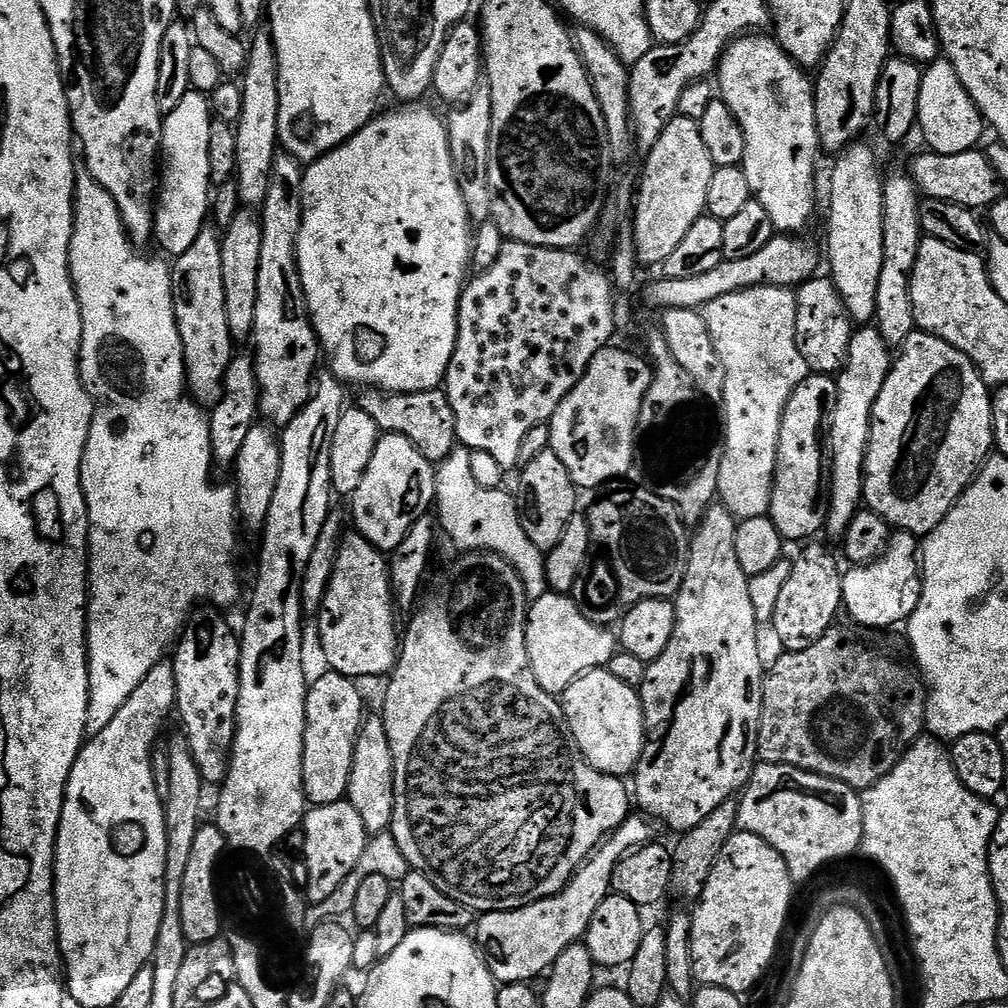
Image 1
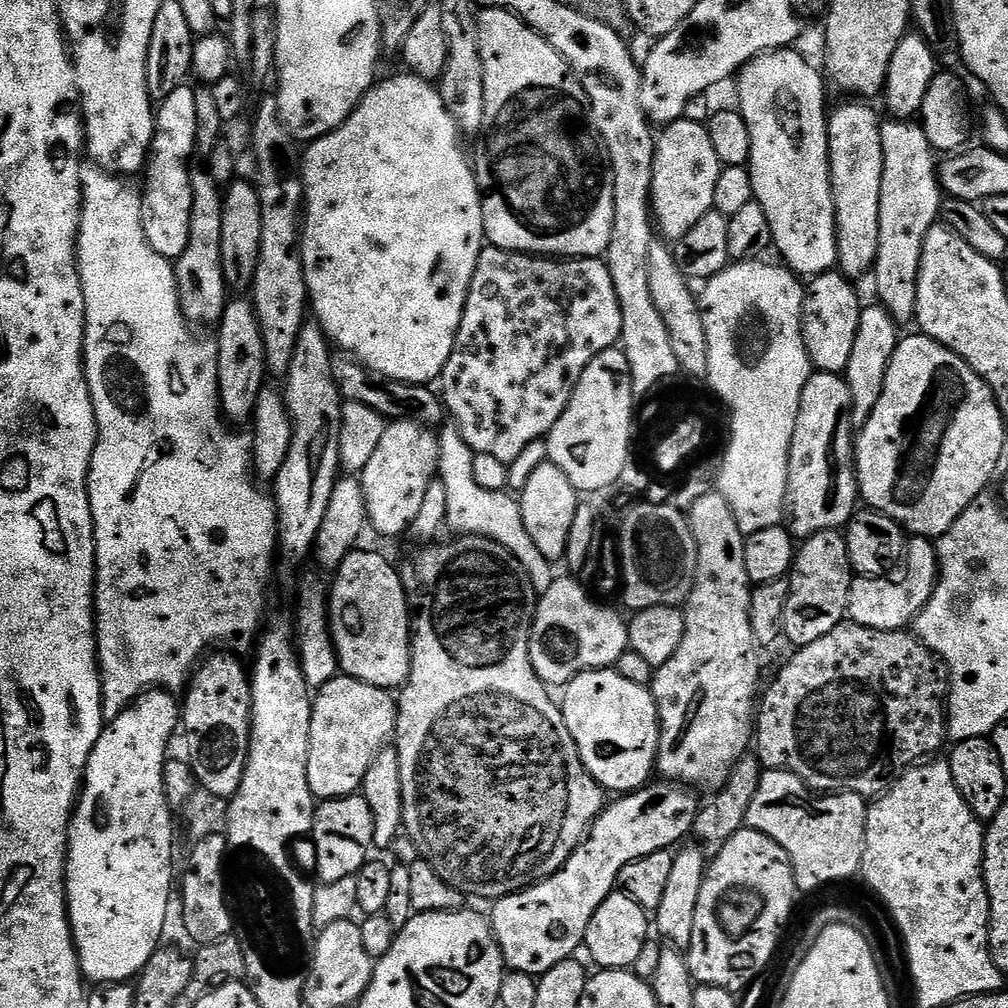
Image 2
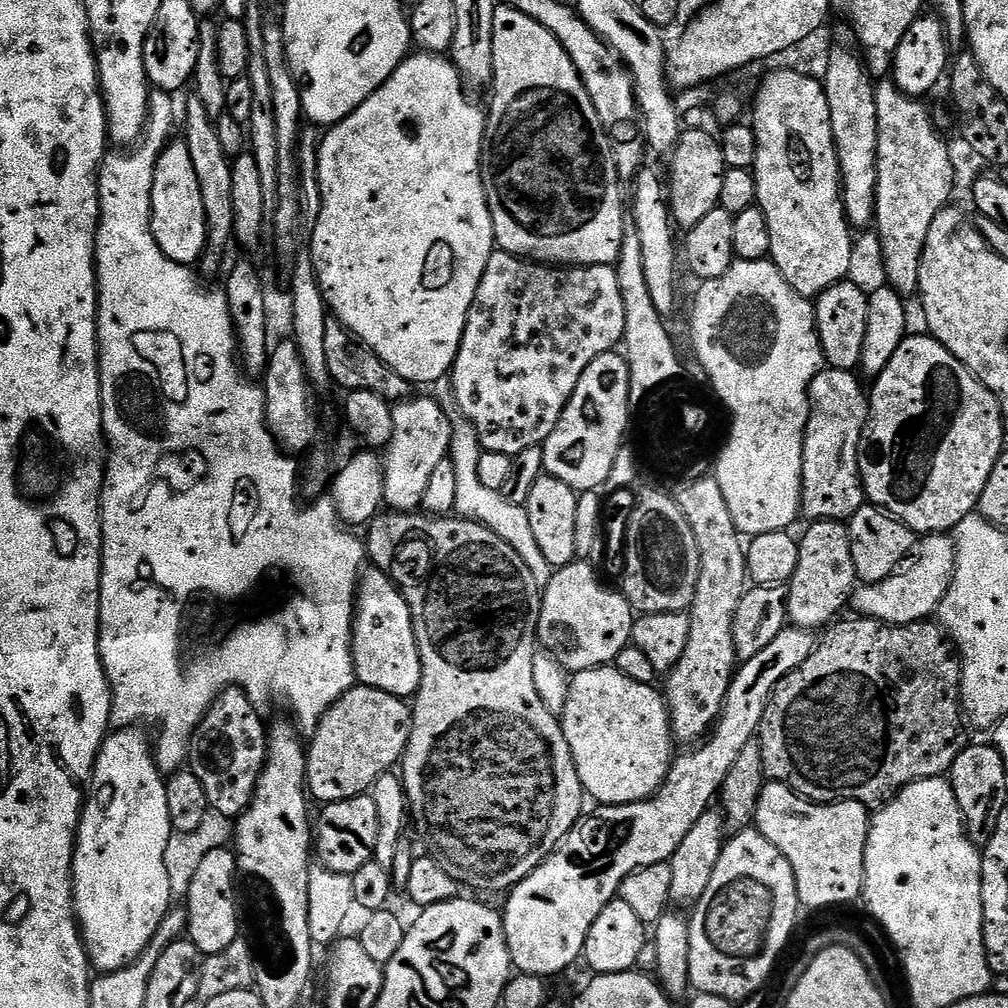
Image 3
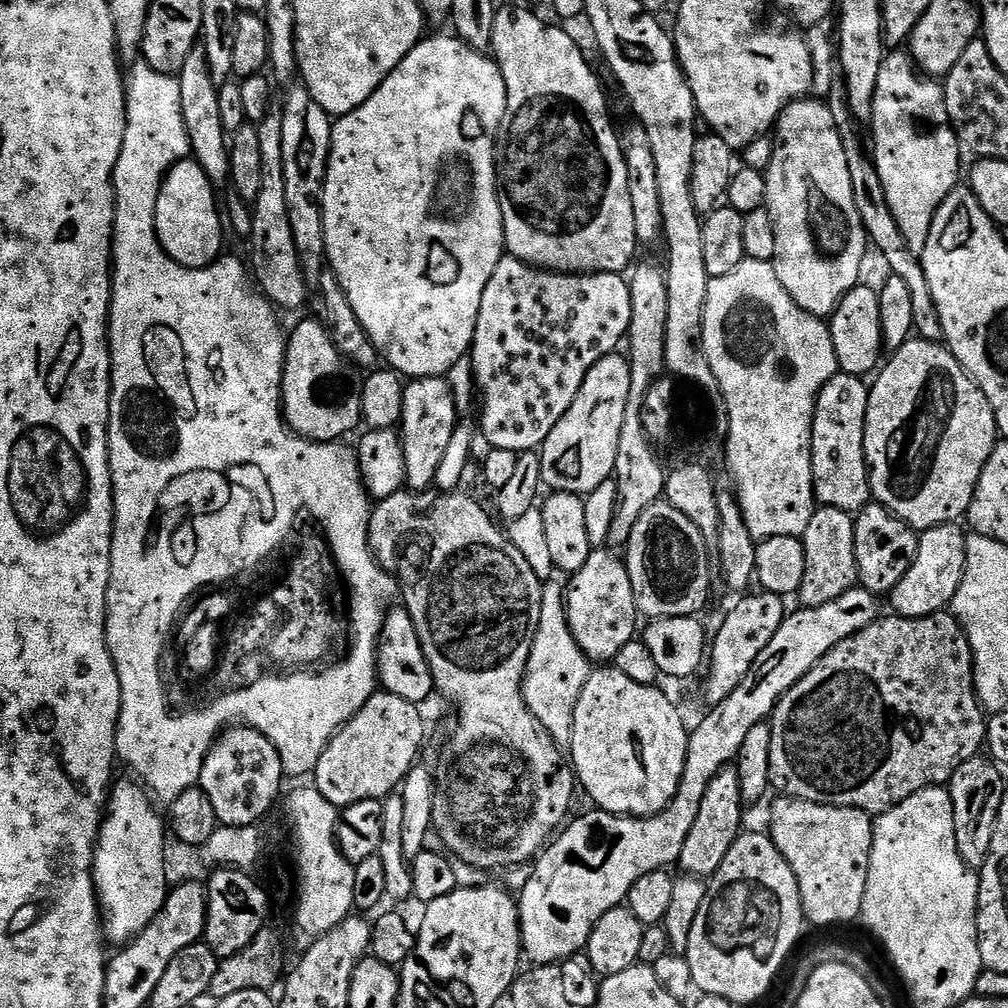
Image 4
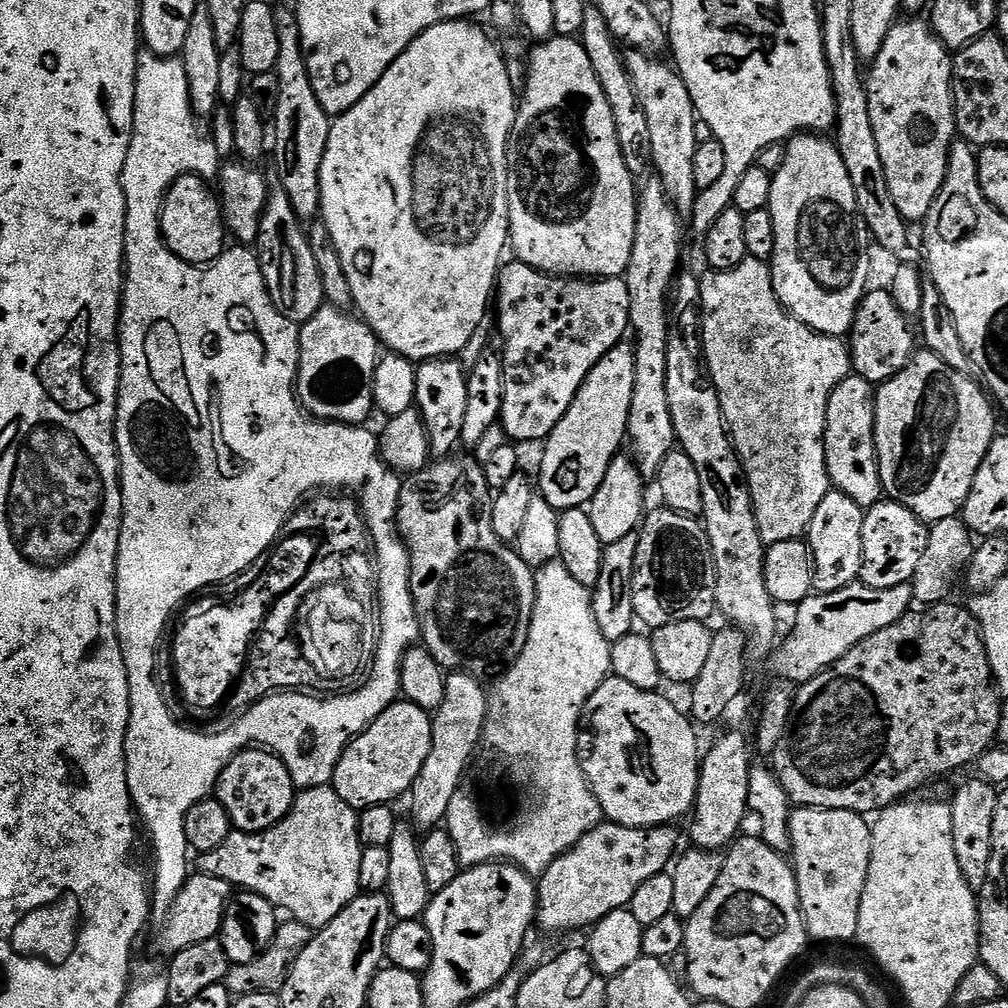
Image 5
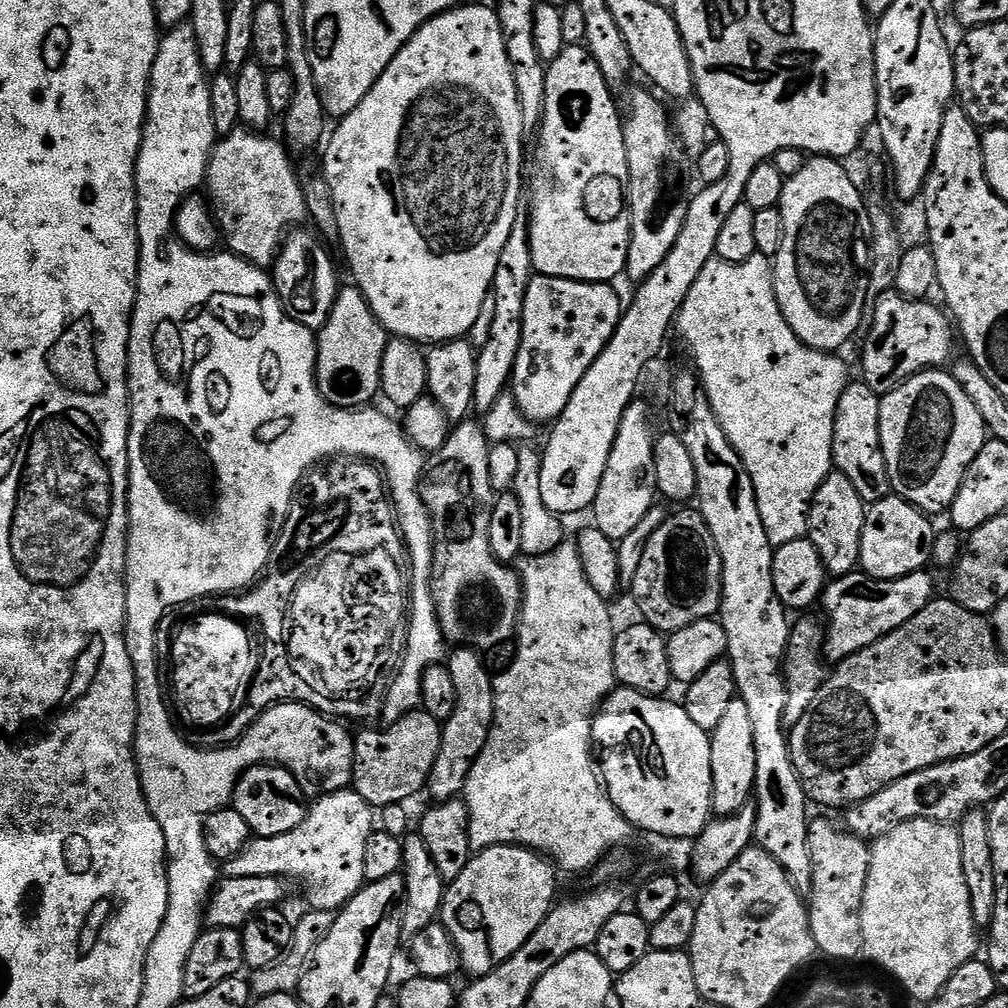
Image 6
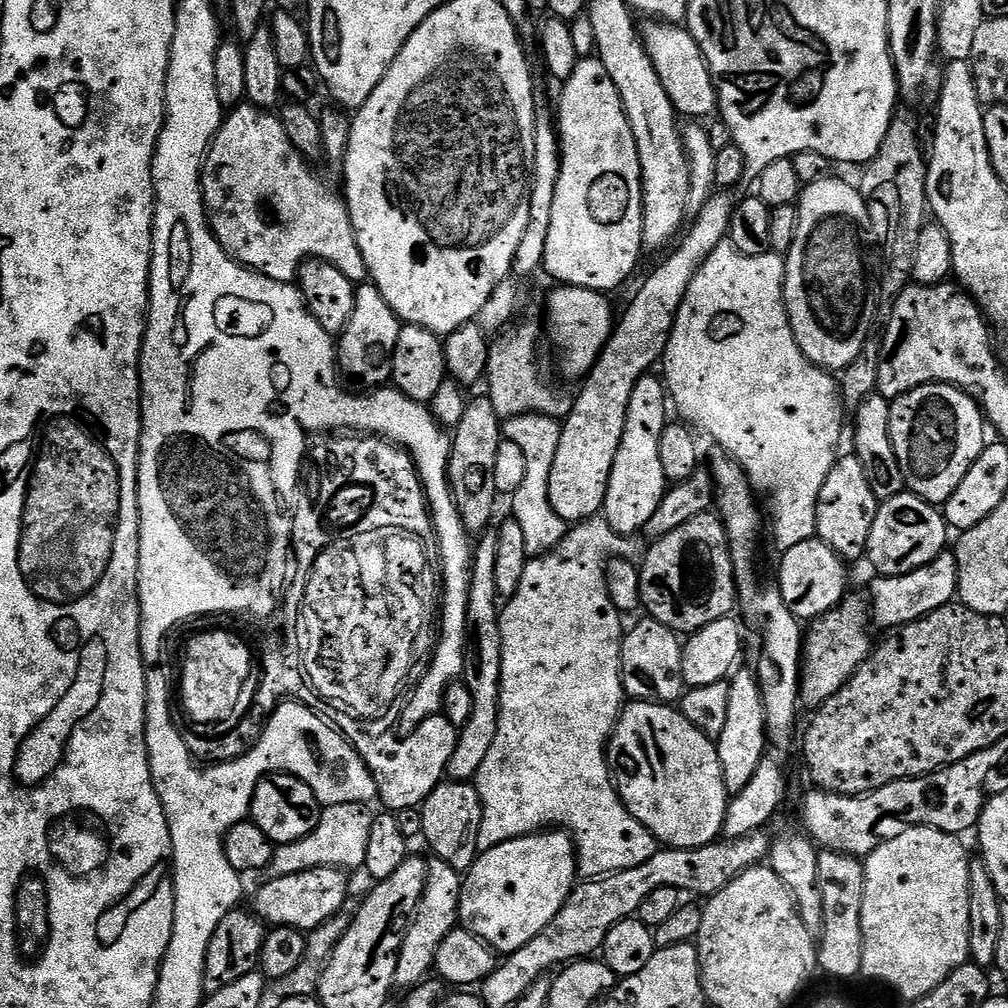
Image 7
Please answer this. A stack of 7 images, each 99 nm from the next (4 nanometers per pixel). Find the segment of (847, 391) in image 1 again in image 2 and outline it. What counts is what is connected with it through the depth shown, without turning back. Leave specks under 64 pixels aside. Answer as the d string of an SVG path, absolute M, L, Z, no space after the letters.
M879 302L865 303L858 318L858 338L854 338L854 354L850 354L850 362L846 379L852 395L853 425L863 426L870 418L874 406L878 406L878 398L882 398L886 370L890 366L890 358L898 343L898 326L894 318Z

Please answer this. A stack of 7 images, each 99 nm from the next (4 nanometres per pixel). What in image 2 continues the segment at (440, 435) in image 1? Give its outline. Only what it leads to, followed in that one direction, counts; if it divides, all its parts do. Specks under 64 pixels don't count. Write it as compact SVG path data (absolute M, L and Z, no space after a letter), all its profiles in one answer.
M337 351L333 355L332 373L334 382L345 401L362 402L362 406L370 406L372 410L378 410L378 414L392 420L413 420L429 426L445 423L443 420L444 416L446 420L446 405L437 393L435 396L431 392L433 390L431 387L422 384L407 384L401 380L384 376L361 364L355 356L350 356L347 352L342 351Z

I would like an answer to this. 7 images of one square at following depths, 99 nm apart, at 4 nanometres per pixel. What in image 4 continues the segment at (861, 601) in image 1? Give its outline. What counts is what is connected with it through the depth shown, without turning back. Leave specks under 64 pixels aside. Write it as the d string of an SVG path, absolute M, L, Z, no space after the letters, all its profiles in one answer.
M959 523L943 524L937 528L926 528L919 533L918 554L906 570L906 578L894 586L890 593L891 611L906 618L922 618L949 607L964 577L968 536Z

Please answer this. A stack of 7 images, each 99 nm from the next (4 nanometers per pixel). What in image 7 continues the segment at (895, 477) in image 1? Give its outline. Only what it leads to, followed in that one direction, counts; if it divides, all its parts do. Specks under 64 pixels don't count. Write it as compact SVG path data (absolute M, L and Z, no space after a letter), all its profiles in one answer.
M923 384L891 401L888 421L890 442L900 463L907 491L913 492L928 504L943 506L950 494L958 490L958 482L966 478L966 470L974 466L978 454L982 454L984 449L986 417L980 411L980 405L955 384Z

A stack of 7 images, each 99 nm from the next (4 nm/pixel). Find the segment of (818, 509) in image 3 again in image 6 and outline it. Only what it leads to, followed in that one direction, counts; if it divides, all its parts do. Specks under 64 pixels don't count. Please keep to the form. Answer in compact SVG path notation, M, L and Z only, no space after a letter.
M849 382L846 390L842 390L842 398L838 398L838 410L834 414L832 463L835 471L846 474L846 478L850 478L850 482L854 482L854 490L858 490L865 505L877 504L893 495L892 483L886 470L886 458L882 454L882 442L880 441L880 395L874 390L870 390L868 384Z

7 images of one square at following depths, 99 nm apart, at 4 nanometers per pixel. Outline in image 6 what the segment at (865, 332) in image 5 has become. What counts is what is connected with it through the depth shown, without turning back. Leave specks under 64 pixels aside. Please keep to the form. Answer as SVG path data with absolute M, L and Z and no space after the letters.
M895 290L879 293L875 300L876 309L873 312L871 309L868 337L864 340L864 353L860 356L860 368L864 371L862 380L870 386L870 390L882 397L906 383L911 376L939 369L953 359L954 321L943 307L935 308L928 304L932 302L927 299L908 300Z

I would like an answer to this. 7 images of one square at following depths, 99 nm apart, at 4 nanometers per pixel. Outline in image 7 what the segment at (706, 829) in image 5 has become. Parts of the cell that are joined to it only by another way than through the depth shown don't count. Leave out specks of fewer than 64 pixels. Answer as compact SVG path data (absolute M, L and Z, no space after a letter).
M737 671L730 680L730 707L726 713L726 726L722 729L719 740L715 741L718 758L722 762L722 778L726 782L729 794L735 794L750 782L754 770L766 759L764 747L770 741L766 730L766 714L762 706L760 684L751 671Z

